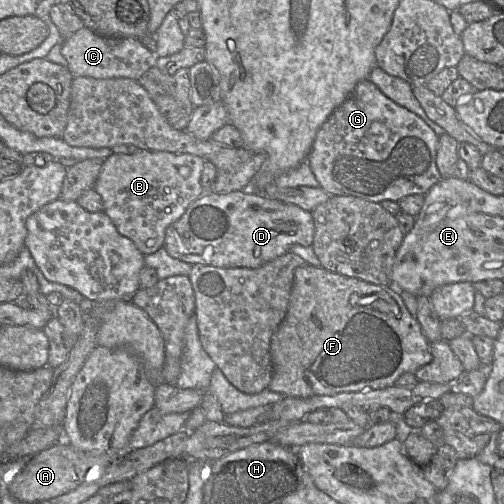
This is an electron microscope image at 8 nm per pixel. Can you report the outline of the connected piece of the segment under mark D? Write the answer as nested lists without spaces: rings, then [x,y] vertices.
[[[254,188],[229,193],[205,192],[167,229],[164,247],[168,254],[190,264],[222,268],[258,268],[287,253],[293,245],[311,246],[315,226],[311,212],[299,206],[269,198]]]

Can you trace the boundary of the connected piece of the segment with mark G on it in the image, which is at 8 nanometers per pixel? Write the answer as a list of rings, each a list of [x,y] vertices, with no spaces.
[[[364,79],[355,86],[342,104],[331,113],[328,119],[319,128],[306,162],[309,164],[313,174],[318,180],[320,187],[331,196],[354,196],[375,203],[381,203],[385,200],[398,202],[408,195],[425,195],[433,185],[442,179],[436,165],[438,143],[439,136],[420,117],[389,99],[371,81]]]

